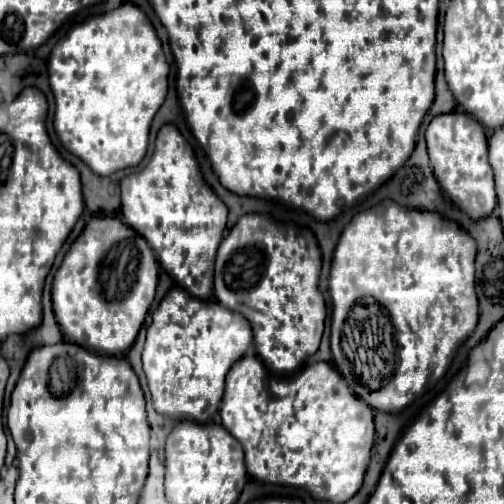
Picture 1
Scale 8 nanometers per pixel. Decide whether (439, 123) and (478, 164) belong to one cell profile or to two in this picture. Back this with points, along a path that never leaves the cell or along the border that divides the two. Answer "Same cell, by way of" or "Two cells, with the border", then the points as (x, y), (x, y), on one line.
Same cell, by way of (454, 147), (471, 168)

